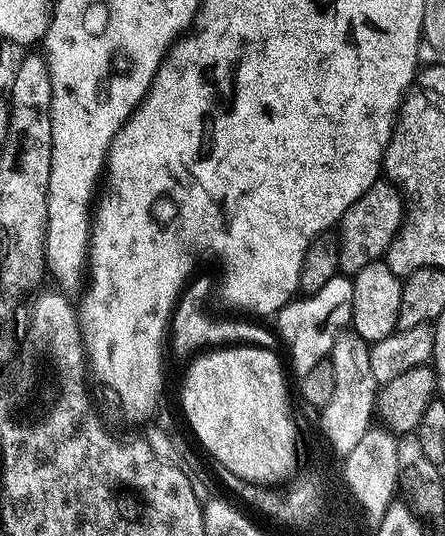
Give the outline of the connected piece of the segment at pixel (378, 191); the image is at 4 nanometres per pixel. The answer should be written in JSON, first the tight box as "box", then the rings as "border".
{"box":[339,180,407,276],"border":[[[379,180],[347,208],[339,223],[339,248],[340,273],[352,276],[359,272],[359,268],[367,268],[367,264],[380,262],[384,259],[389,245],[397,239],[403,223],[407,218],[407,203],[398,187],[388,180]]]}

